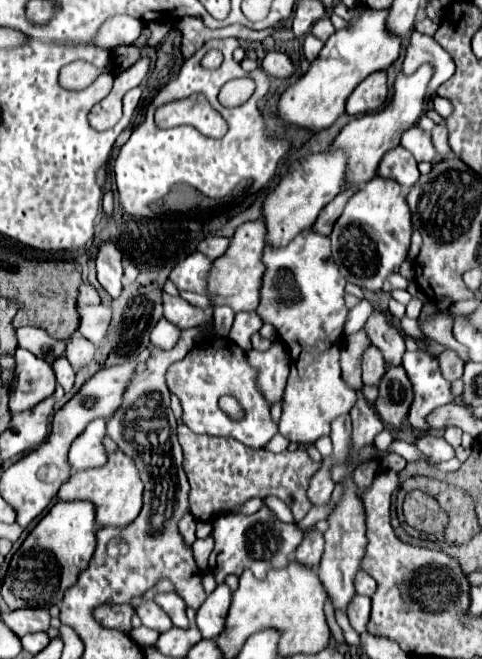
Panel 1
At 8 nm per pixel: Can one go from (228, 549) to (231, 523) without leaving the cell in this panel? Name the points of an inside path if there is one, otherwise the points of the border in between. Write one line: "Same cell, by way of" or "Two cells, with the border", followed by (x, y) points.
Same cell, by way of (238, 529)

